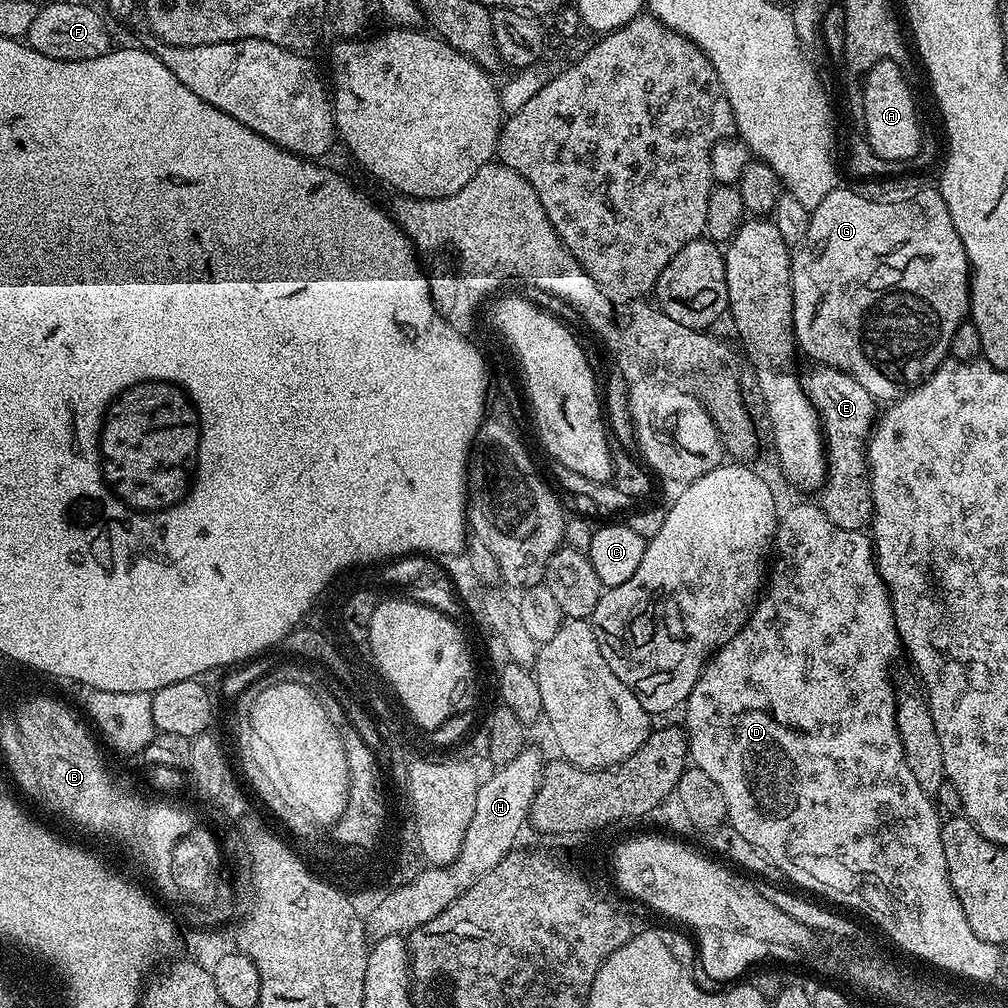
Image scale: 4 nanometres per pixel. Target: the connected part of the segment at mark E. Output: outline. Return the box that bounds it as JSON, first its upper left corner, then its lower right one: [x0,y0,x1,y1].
[800,366,878,532]

